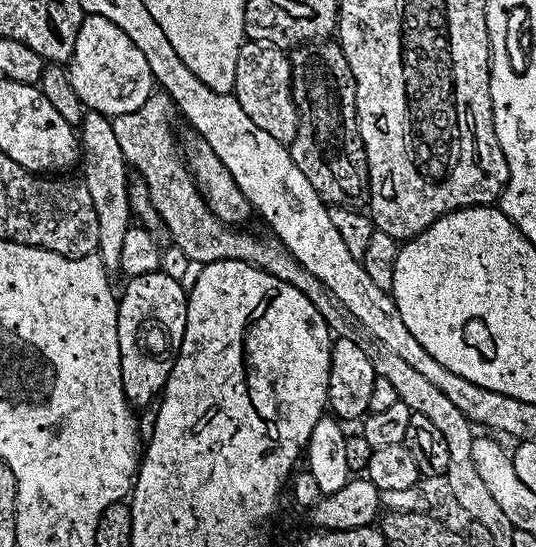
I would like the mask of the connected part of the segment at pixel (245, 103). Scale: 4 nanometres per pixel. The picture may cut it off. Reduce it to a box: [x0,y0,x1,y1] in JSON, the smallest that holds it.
[234,39,298,145]

